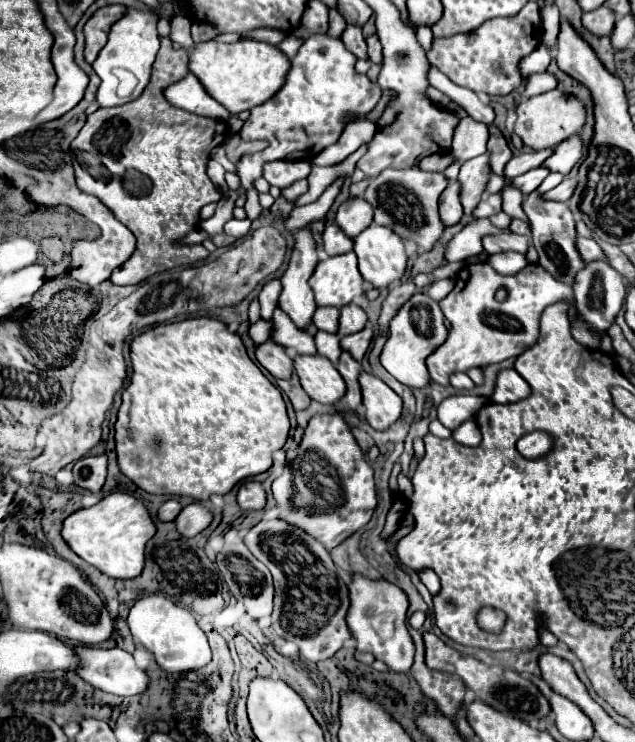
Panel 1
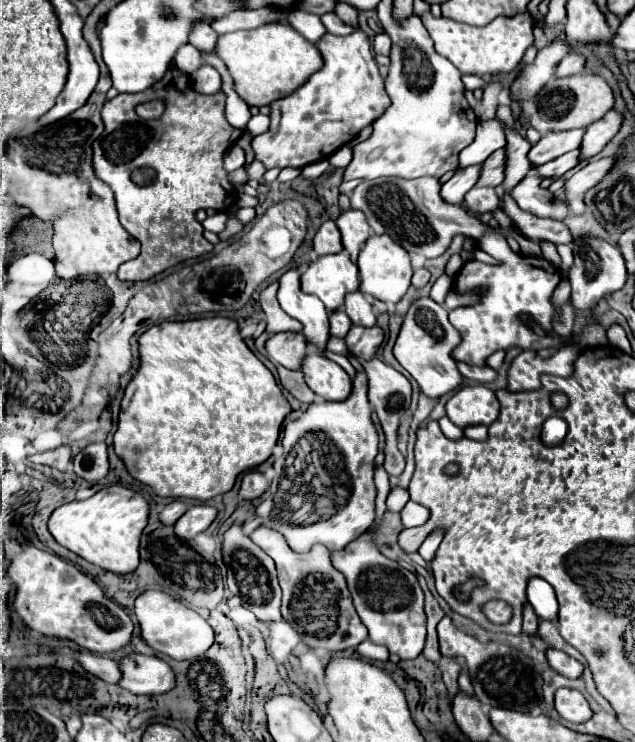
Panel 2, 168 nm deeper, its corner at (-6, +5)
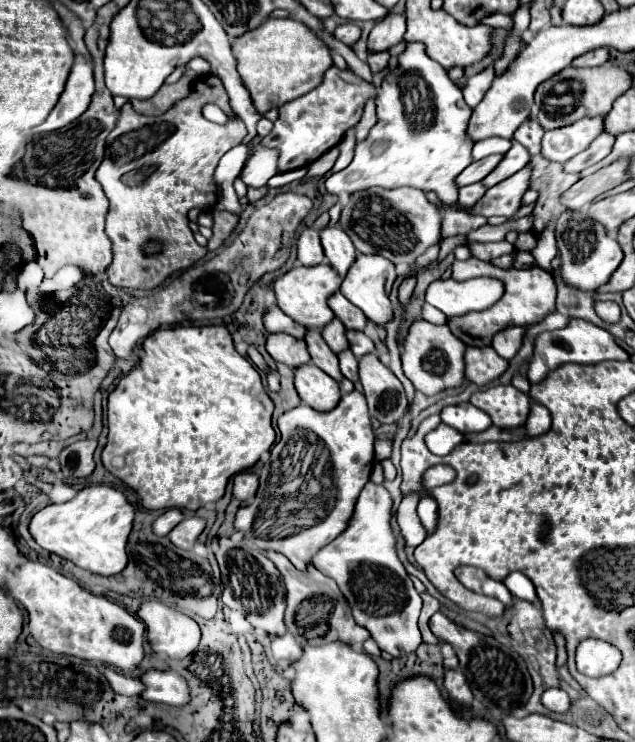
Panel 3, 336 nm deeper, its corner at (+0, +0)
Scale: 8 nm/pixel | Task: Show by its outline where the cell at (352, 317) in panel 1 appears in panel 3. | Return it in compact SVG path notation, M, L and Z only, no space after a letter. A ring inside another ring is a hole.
M336 292L330 300L328 306L332 308L332 312L336 314L336 318L352 330L364 330L368 318L364 318L364 312L360 312L352 302L348 302L340 292Z

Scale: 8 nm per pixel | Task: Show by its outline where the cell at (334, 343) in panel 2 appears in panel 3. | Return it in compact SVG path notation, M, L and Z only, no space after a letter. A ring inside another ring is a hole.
M342 350L342 352L338 352L338 360L340 360L340 370L342 370L342 374L344 374L348 380L356 382L356 380L358 380L358 360L354 358L354 354L352 354L350 350Z

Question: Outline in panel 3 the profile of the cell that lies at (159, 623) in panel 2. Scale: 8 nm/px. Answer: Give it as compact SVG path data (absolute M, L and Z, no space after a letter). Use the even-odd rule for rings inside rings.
M146 600L138 610L138 618L146 626L146 638L156 654L182 660L200 644L198 624L162 602Z

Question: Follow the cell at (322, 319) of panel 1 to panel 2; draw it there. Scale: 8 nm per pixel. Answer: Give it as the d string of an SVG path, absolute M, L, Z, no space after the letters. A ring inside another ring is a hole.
M334 311L330 315L330 333L334 337L346 337L350 325L352 323L350 323L350 319L348 319L348 315L344 311Z

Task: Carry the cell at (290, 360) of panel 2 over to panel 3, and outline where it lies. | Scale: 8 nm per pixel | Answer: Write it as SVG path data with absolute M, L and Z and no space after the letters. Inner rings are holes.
M270 334L266 340L266 352L276 360L290 368L298 368L310 362L304 340L298 340L288 334Z

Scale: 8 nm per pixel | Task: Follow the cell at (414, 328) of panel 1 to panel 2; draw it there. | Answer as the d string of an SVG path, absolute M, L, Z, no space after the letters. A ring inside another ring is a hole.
M420 297L410 305L404 317L400 335L394 345L394 357L418 381L422 393L434 399L446 395L464 381L452 357L452 351L460 345L460 341L460 333L448 321L448 311L434 303L430 297Z

